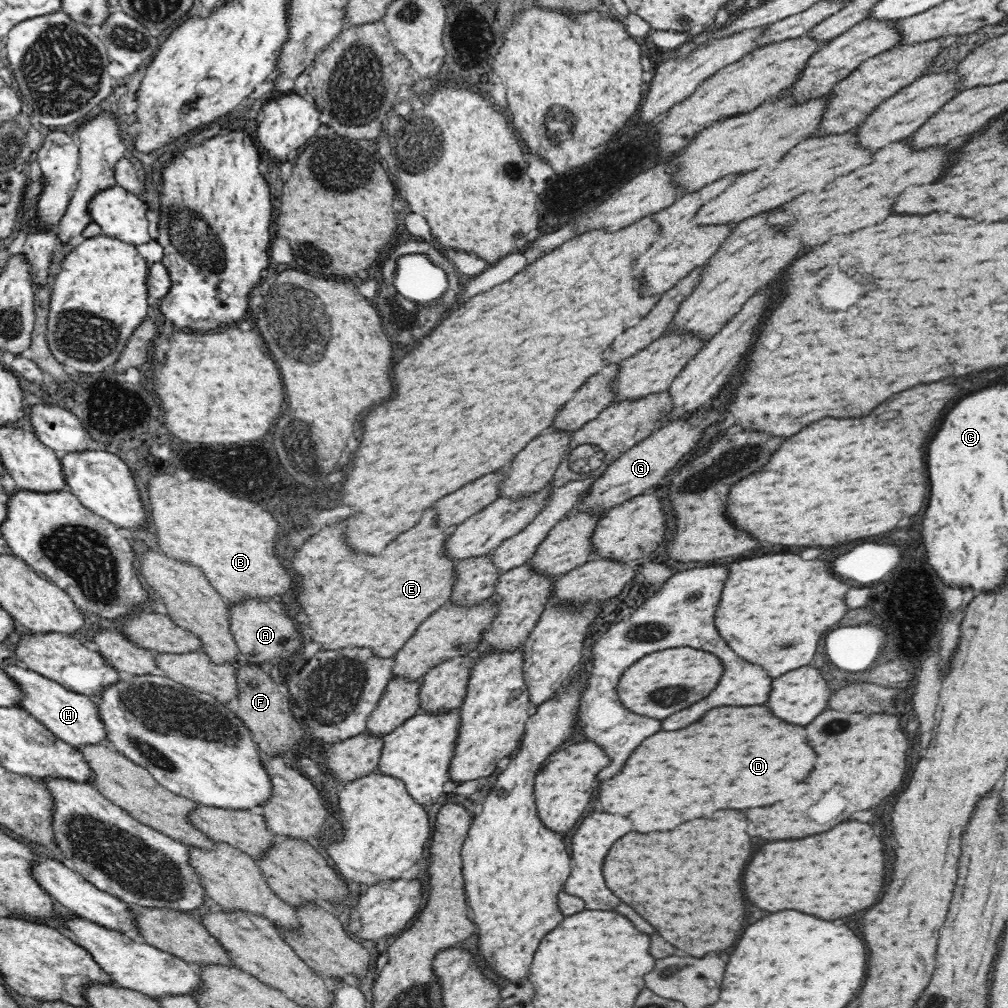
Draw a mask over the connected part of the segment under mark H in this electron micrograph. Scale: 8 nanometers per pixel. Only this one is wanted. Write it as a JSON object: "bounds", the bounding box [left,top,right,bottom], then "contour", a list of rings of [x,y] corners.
{"bounds":[1,665,108,750],"contour":[[[1,665],[1,667],[23,692],[23,697],[19,700],[19,707],[39,720],[57,736],[57,739],[70,744],[76,750],[92,744],[107,744],[108,738],[103,721],[100,720],[98,709],[92,697],[72,692],[55,680],[50,680],[30,669],[14,665]]]}

